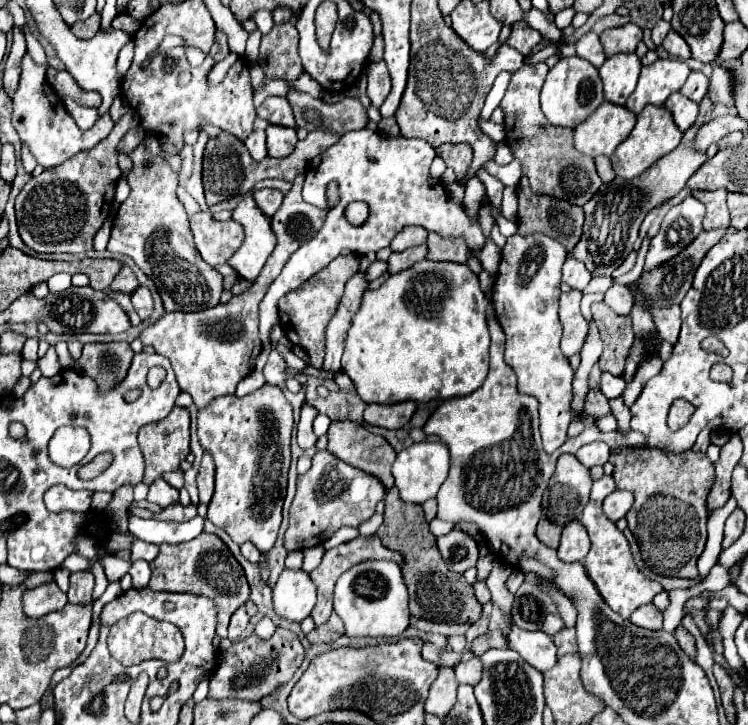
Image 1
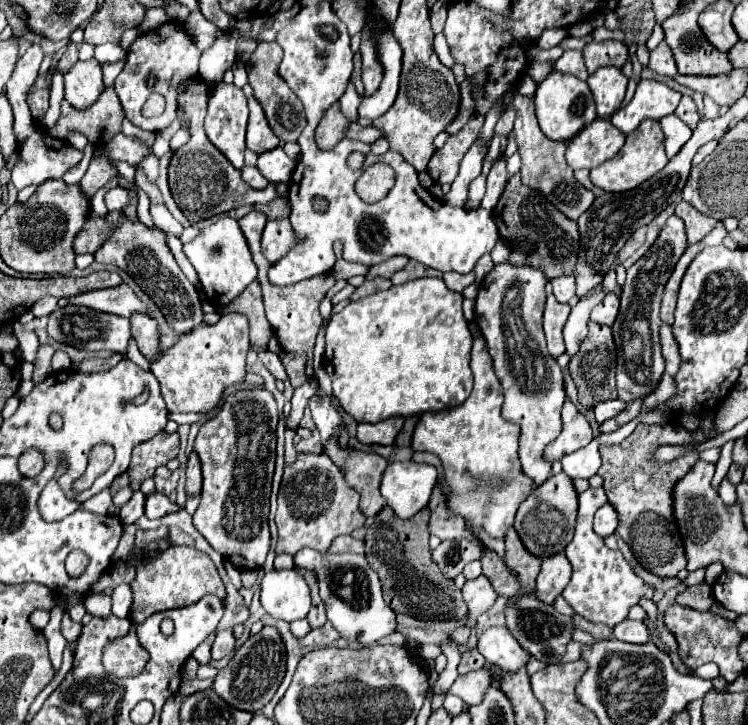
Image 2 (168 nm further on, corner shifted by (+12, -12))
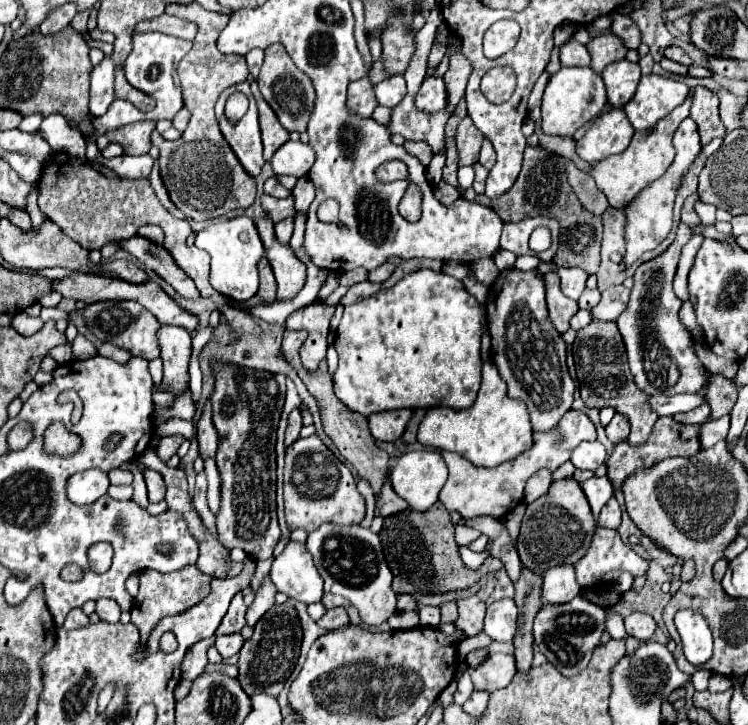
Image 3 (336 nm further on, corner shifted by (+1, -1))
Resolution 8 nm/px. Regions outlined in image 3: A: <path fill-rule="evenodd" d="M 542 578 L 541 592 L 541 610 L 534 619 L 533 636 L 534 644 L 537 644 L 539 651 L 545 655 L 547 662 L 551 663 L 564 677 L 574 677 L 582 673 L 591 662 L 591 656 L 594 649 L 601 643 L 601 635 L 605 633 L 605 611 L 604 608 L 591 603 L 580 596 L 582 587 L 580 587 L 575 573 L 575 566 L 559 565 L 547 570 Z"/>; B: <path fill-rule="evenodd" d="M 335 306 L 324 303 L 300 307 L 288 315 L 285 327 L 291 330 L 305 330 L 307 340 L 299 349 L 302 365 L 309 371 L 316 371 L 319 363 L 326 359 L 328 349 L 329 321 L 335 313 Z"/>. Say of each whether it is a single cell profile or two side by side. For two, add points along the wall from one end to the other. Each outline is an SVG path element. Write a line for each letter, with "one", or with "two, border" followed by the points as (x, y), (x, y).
A: two, border (579, 596), (577, 595), (565, 603), (542, 606)
B: one

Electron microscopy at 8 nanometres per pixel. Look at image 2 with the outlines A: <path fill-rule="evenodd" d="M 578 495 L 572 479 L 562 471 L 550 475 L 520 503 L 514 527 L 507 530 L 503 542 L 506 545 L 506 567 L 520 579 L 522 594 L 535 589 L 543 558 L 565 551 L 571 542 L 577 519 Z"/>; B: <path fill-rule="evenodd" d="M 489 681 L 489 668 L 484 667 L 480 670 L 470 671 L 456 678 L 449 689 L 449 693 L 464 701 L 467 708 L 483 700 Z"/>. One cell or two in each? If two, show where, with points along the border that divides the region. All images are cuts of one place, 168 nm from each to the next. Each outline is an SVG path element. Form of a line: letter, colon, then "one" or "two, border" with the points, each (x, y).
A: two, border (514, 528), (523, 545), (542, 558)
B: one

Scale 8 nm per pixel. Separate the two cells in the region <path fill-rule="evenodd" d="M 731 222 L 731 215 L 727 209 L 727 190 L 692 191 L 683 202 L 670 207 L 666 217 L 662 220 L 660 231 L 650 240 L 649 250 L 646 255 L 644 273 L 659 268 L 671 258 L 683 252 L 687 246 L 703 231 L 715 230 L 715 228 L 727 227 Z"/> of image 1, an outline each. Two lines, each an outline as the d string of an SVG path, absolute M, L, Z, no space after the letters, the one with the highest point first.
M727 190L692 191L691 195L705 206L703 231L727 227L731 222L731 215L727 209Z
M689 195L677 206L670 207L662 220L660 231L650 240L644 273L659 268L683 252L703 232L705 206Z

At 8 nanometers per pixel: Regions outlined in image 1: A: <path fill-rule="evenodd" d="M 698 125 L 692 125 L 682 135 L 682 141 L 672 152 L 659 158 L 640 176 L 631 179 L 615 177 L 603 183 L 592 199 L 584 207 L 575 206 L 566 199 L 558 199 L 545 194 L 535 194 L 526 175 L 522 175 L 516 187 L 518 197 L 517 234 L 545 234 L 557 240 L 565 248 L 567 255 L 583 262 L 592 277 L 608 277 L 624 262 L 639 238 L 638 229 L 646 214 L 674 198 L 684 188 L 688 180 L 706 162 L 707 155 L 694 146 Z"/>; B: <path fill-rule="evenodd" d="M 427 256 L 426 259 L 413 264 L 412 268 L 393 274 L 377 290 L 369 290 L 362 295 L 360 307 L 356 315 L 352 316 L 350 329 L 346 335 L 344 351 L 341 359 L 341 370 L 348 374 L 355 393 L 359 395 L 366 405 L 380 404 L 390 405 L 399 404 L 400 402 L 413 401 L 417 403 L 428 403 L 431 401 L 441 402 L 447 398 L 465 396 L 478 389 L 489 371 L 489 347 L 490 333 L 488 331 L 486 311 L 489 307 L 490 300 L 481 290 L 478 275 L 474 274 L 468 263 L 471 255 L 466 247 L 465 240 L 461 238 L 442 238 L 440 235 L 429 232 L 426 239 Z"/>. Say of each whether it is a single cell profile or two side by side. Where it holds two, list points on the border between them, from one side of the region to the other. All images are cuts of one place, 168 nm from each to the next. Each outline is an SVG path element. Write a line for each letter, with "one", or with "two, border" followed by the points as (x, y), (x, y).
A: two, border (583, 207), (584, 220), (582, 232), (572, 248), (571, 254)
B: two, border (426, 259), (436, 261), (447, 260), (467, 264)

